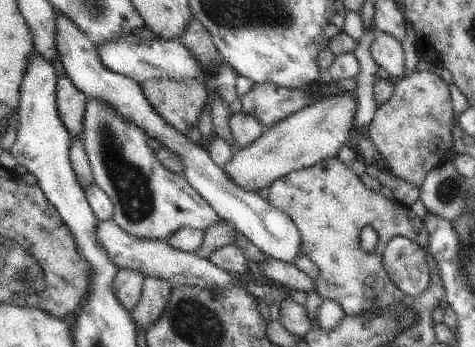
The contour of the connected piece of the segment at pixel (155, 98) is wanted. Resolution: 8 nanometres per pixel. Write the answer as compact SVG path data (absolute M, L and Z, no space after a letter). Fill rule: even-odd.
M148 79L141 87L165 122L184 134L187 134L190 125L197 125L208 98L206 84L198 79Z

